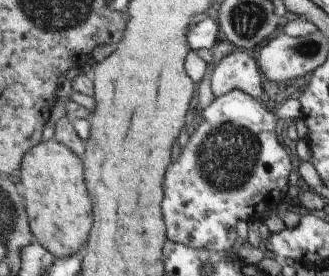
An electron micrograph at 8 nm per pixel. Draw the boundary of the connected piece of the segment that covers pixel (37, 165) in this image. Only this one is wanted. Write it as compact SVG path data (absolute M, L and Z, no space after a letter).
M52 138L39 142L23 156L17 174L25 187L23 198L34 239L55 257L81 252L94 222L92 198L88 192L82 158Z

